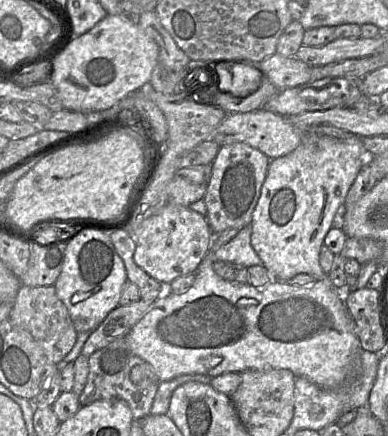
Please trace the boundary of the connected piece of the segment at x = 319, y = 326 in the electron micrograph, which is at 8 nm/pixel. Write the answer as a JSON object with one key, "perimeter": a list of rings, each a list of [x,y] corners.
{"perimeter":[[[208,250],[195,272],[194,283],[188,291],[180,295],[164,292],[155,300],[151,309],[124,337],[130,351],[149,363],[161,382],[169,381],[184,374],[202,374],[213,378],[227,372],[243,373],[250,370],[268,371],[274,369],[288,369],[296,377],[306,378],[321,388],[336,389],[340,387],[352,374],[354,367],[358,366],[359,353],[362,347],[354,329],[352,318],[343,301],[343,294],[339,288],[333,286],[328,275],[307,286],[290,285],[288,282],[272,280],[265,287],[256,288],[248,283],[229,282],[216,275],[213,270],[213,263],[215,262],[214,253],[215,252]]]}

